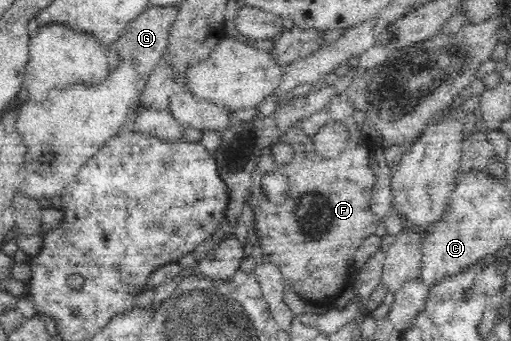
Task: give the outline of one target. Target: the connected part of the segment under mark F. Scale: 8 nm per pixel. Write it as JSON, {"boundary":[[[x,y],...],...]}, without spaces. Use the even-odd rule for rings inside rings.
{"boundary":[[[336,97],[322,111],[316,113],[314,117],[298,121],[282,133],[280,138],[286,143],[290,143],[294,148],[294,161],[288,165],[278,165],[274,161],[272,150],[269,147],[259,151],[256,170],[252,173],[253,187],[250,188],[249,205],[253,209],[255,216],[254,223],[259,235],[258,242],[261,245],[265,261],[271,261],[278,266],[281,271],[284,287],[294,290],[302,299],[311,303],[327,304],[335,299],[342,287],[348,281],[348,273],[352,266],[352,257],[360,243],[369,235],[376,233],[376,227],[381,220],[376,218],[371,210],[371,195],[376,186],[376,175],[371,167],[370,157],[374,151],[374,142],[362,135],[361,125],[354,120],[355,107],[346,101],[338,101]],[[327,123],[344,123],[348,125],[351,138],[348,147],[335,158],[328,159],[318,155],[314,149],[314,139],[318,130]],[[279,174],[288,180],[290,195],[286,203],[278,205],[268,200],[268,196],[262,190],[262,179],[264,175]]]}

